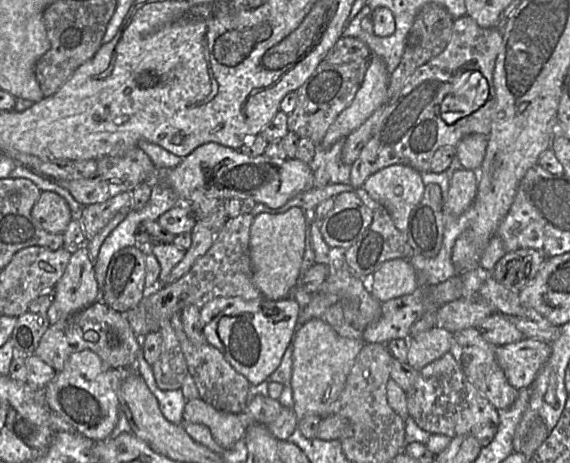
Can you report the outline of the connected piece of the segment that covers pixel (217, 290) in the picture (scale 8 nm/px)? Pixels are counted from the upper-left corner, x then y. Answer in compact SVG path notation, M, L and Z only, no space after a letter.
M243 214L229 218L209 250L196 260L191 269L177 281L161 286L153 294L143 297L146 316L159 323L170 318L187 306L201 308L217 297L241 297L246 300L265 298L253 283L250 260L250 229L254 216Z

